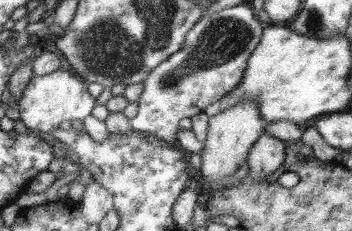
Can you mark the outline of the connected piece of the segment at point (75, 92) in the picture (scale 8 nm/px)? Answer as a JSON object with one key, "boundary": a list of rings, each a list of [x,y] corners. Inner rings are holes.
{"boundary":[[[63,68],[44,75],[34,74],[28,85],[24,86],[20,100],[17,101],[16,116],[24,122],[28,131],[48,134],[58,129],[64,121],[83,121],[92,114],[97,105],[97,100],[88,93],[87,84],[80,76]]]}

